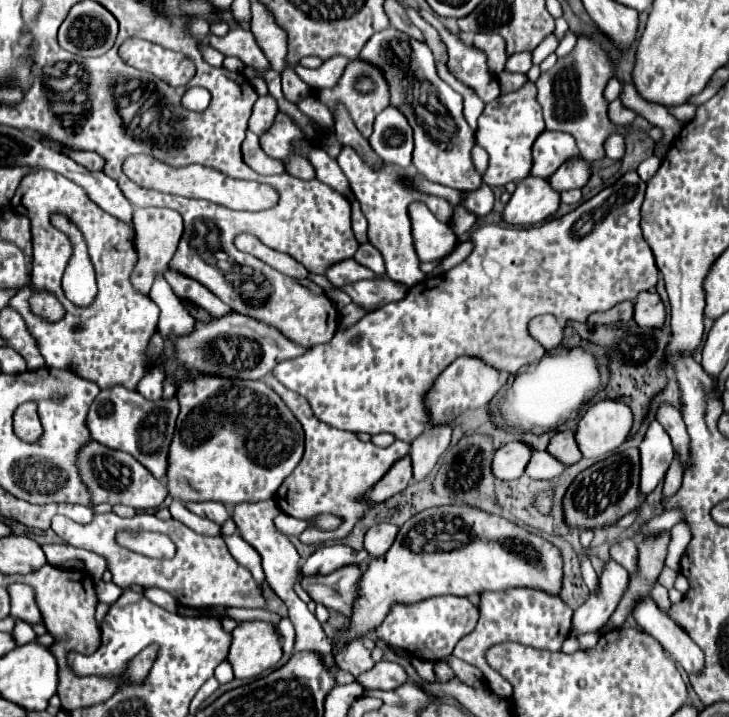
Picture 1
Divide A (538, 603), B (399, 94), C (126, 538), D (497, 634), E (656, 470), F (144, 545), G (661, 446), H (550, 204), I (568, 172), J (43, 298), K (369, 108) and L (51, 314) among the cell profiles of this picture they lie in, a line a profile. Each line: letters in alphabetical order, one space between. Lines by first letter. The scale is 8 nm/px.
A D
B
C F
E G
H
I
J L
K

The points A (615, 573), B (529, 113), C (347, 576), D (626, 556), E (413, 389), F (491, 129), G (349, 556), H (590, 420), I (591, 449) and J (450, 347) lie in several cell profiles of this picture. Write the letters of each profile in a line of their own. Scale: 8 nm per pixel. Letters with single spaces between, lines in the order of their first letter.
A
B F
C
D
E J
G
H I

